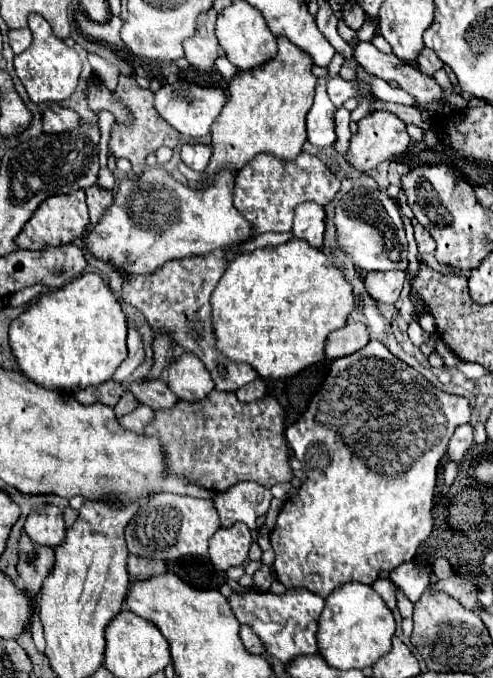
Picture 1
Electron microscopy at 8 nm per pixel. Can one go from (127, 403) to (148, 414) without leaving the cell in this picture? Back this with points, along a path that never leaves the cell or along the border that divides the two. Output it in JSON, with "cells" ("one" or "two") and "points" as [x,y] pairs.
{"cells":"two","points":[[118,419],[121,419],[123,416],[126,416],[127,414],[130,414],[133,410],[135,410],[135,408],[137,408],[137,406],[140,403]]}

